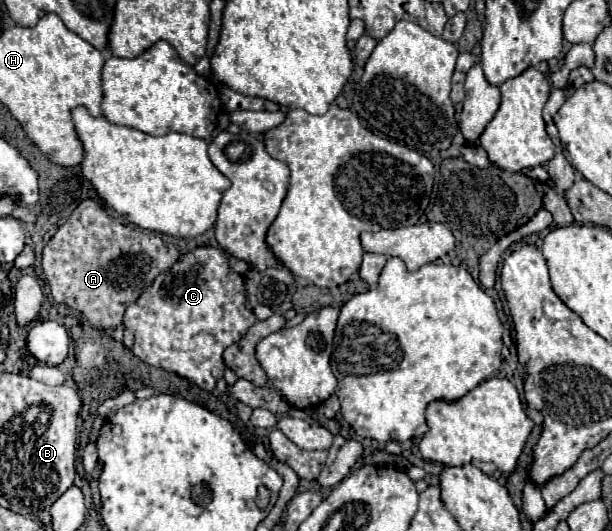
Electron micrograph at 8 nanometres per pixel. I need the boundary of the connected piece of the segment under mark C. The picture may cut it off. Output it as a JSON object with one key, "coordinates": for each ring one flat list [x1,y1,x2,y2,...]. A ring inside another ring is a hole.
{"coordinates":[[200,246,184,254,172,268,160,272,152,286,144,290,144,294,140,294,140,298,124,312,124,326,134,326,136,340,132,352,142,362,188,378,190,382,208,392,214,390,216,382,224,376,226,366,222,360,222,352,232,342,238,342,254,322,254,312,246,308,244,278,230,268,226,250,212,246]]}

